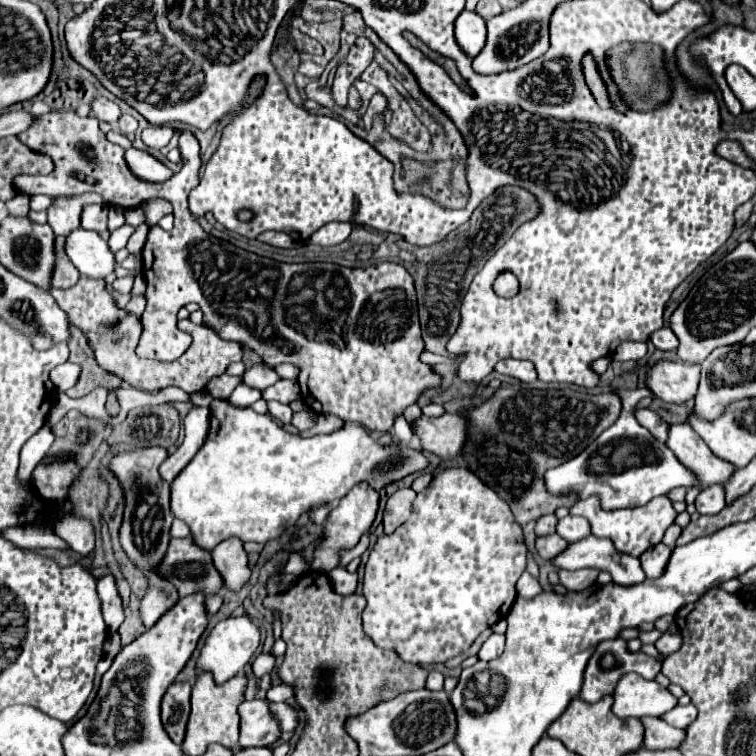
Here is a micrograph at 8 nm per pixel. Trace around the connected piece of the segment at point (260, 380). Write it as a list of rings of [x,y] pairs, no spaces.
[[[264,362],[254,364],[254,366],[244,374],[244,382],[246,382],[248,386],[252,386],[252,388],[260,388],[260,390],[272,386],[278,380],[279,376],[275,370]]]

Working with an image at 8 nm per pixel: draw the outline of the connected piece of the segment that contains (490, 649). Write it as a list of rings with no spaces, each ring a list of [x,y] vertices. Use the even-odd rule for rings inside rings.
[[[492,634],[480,648],[478,652],[478,660],[482,662],[490,662],[494,658],[498,658],[504,652],[504,636],[502,634]]]

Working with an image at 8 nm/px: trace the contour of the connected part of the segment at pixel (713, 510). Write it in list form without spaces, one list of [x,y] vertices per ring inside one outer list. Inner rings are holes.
[[[720,484],[702,488],[696,498],[696,510],[700,514],[718,514],[726,506],[724,502],[724,488]]]

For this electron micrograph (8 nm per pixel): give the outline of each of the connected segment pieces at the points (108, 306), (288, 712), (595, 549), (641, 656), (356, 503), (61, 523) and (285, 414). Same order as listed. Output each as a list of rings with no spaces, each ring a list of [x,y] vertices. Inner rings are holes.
[[[82,278],[72,288],[52,290],[52,296],[58,302],[58,306],[66,312],[70,326],[80,328],[82,334],[86,336],[88,346],[94,350],[94,358],[96,358],[98,366],[144,392],[158,392],[166,386],[178,386],[188,394],[202,392],[202,390],[206,390],[206,386],[212,378],[224,374],[232,362],[242,360],[242,348],[238,342],[222,340],[212,328],[208,328],[204,324],[196,326],[189,319],[179,320],[179,329],[192,336],[192,348],[188,348],[182,354],[182,358],[168,362],[168,364],[154,362],[154,360],[142,360],[134,352],[138,346],[140,334],[142,334],[142,322],[138,316],[116,306],[114,296],[106,290],[104,280]]]
[[[270,704],[270,714],[282,724],[282,732],[292,732],[298,724],[298,714],[290,704]]]
[[[586,536],[578,542],[572,542],[562,556],[550,560],[552,566],[564,570],[580,570],[580,568],[598,568],[612,574],[616,584],[638,584],[646,580],[646,574],[640,568],[638,558],[630,558],[626,554],[614,552],[614,544],[606,538]]]
[[[614,638],[614,640],[606,640],[602,644],[598,644],[598,648],[594,650],[594,654],[590,656],[588,664],[586,664],[586,674],[584,674],[584,684],[582,684],[582,690],[580,690],[580,696],[584,702],[588,704],[594,704],[598,702],[604,694],[612,694],[614,692],[614,686],[618,682],[618,678],[624,674],[624,672],[636,672],[648,680],[654,680],[656,674],[660,672],[662,668],[662,662],[664,658],[670,654],[668,650],[660,650],[660,658],[654,658],[654,656],[648,656],[642,651],[641,653],[634,653],[628,650],[626,646],[626,640],[622,638]]]
[[[358,484],[330,510],[328,520],[324,524],[324,532],[320,536],[320,542],[316,544],[314,558],[310,562],[310,568],[314,572],[318,570],[318,572],[328,574],[330,570],[340,566],[340,552],[354,548],[358,544],[360,536],[370,530],[370,526],[376,518],[376,512],[378,512],[378,498],[380,498],[380,494],[376,490],[372,490],[368,484]]]
[[[73,515],[65,516],[54,524],[54,532],[83,556],[87,556],[94,548],[95,533],[87,519]]]
[[[268,402],[268,414],[276,420],[280,420],[282,424],[290,424],[292,420],[292,410],[286,404],[278,404],[278,402]]]

